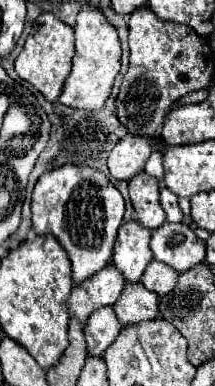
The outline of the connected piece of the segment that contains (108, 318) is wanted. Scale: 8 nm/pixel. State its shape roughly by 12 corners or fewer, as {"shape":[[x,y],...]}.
{"shape":[[113,308],[95,310],[85,324],[87,352],[101,356],[119,336]]}

